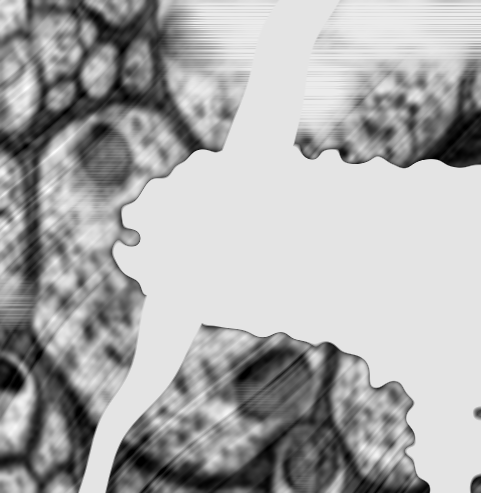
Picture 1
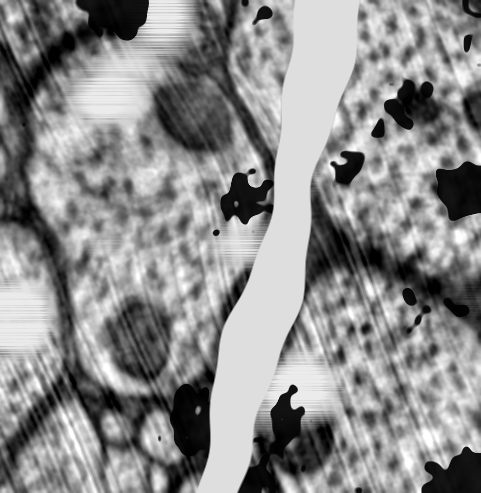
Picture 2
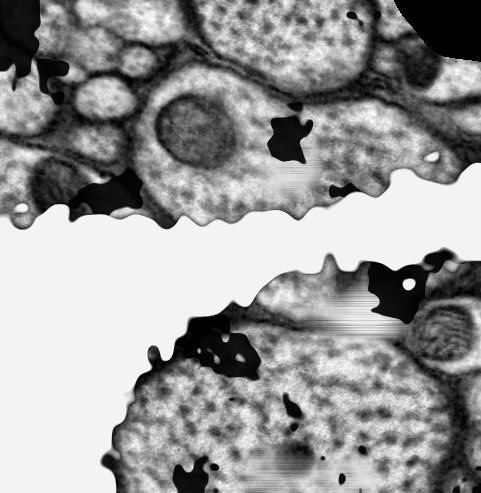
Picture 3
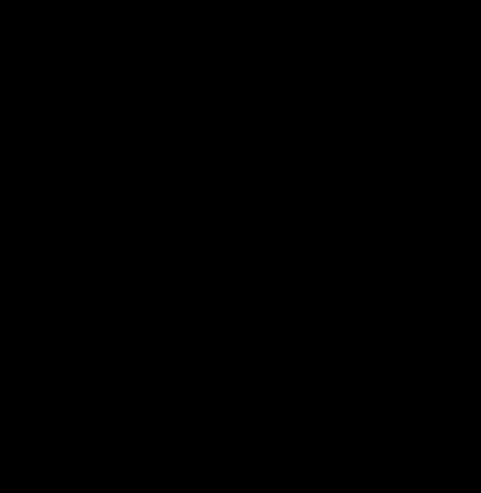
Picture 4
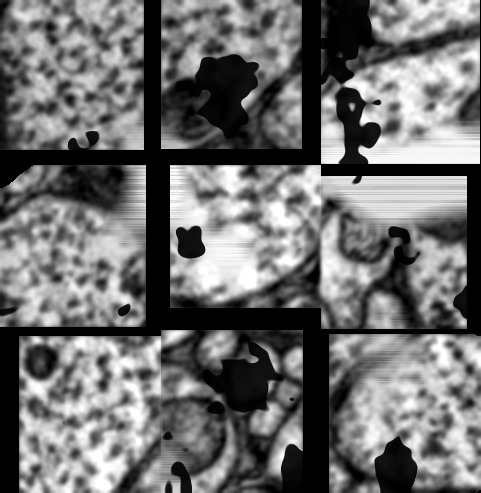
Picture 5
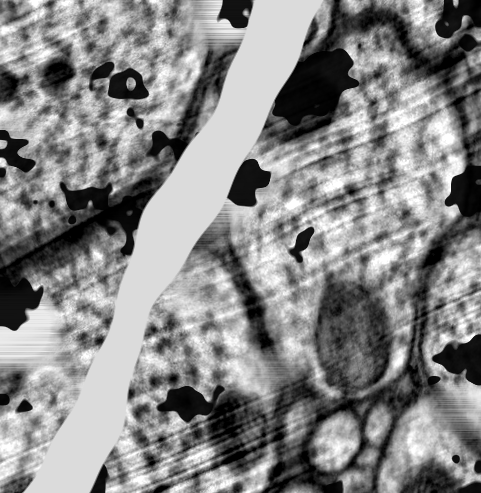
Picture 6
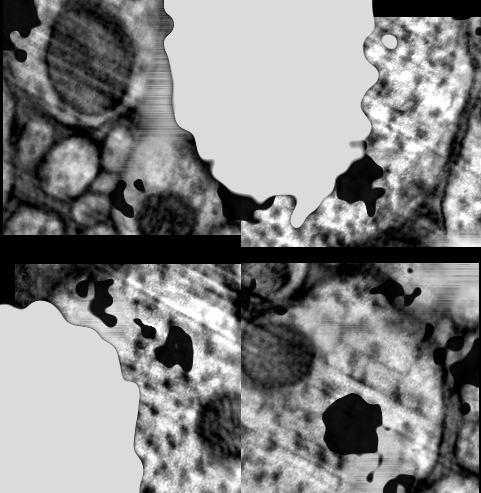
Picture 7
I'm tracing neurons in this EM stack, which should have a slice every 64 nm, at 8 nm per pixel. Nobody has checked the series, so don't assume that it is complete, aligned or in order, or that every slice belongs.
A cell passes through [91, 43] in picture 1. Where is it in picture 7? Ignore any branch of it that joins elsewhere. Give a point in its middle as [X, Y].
[89, 209]

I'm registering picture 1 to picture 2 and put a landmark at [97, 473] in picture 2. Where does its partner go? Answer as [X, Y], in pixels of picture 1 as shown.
[33, 62]

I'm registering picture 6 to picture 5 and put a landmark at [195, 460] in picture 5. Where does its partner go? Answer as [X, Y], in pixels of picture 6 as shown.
[376, 347]

